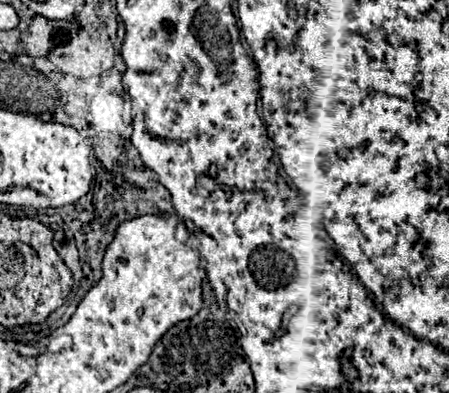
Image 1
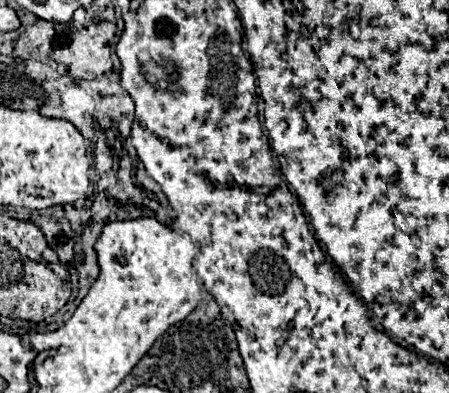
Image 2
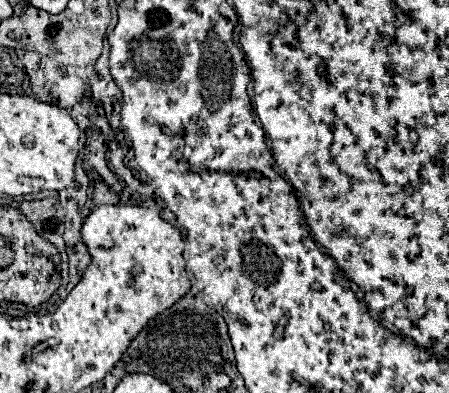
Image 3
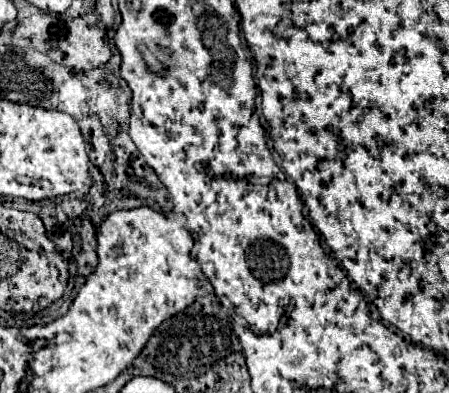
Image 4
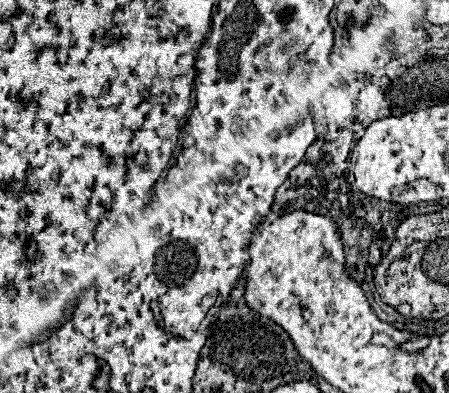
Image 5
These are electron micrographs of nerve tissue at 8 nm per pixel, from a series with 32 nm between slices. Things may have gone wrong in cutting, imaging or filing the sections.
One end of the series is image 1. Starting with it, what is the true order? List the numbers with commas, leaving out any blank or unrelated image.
1, 5, 4, 2, 3

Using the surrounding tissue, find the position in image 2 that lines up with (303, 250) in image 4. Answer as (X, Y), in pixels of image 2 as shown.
(307, 261)

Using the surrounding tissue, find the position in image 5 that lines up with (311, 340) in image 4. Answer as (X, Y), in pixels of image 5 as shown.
(133, 343)

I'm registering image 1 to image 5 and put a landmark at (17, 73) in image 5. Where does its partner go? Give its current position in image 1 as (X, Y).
(436, 69)

